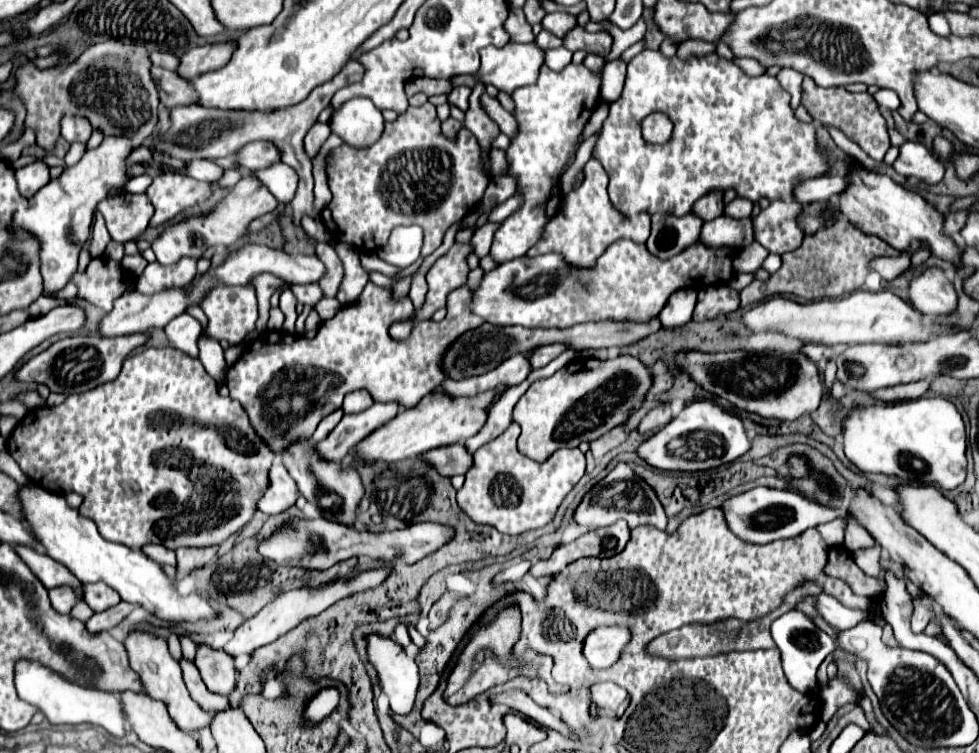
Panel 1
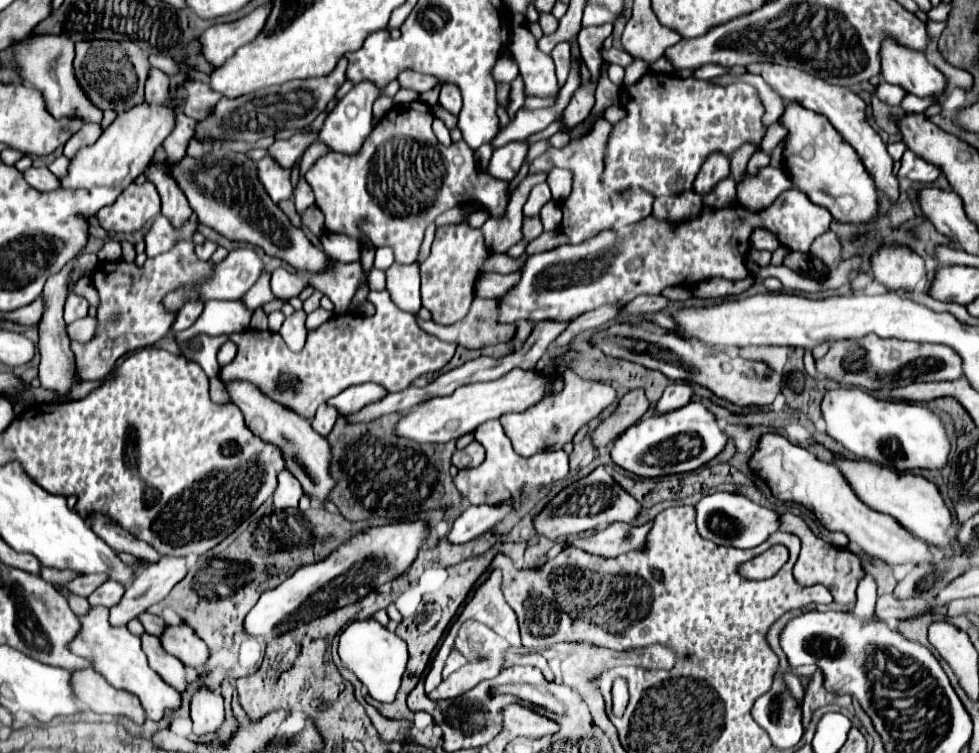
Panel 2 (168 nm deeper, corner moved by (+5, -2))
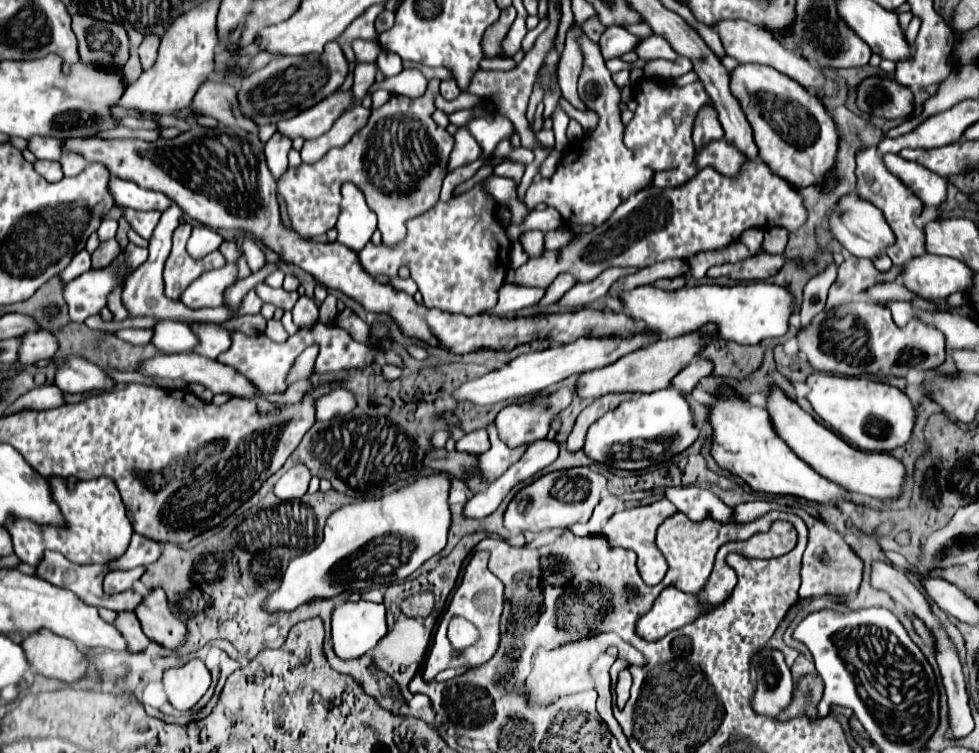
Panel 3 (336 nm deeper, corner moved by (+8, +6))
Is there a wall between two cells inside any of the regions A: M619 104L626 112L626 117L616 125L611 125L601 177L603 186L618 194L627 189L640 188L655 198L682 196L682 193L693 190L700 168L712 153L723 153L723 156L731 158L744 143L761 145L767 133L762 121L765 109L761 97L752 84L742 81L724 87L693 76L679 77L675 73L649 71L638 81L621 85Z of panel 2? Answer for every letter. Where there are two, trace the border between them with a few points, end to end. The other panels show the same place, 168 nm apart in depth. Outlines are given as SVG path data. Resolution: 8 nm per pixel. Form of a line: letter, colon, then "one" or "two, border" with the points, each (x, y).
A: one

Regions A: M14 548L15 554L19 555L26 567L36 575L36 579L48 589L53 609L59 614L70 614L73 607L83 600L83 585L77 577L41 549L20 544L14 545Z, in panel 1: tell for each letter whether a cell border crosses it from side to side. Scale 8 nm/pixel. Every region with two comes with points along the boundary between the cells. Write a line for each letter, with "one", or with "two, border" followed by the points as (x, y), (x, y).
A: two, border (48, 590), (54, 586), (68, 585), (80, 596)

